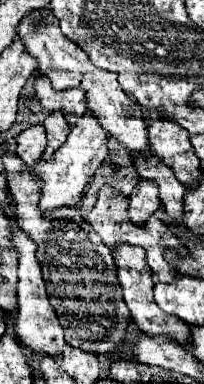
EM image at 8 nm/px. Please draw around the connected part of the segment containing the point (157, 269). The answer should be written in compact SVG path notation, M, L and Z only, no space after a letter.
M102 186L100 194L98 194L98 202L96 206L88 212L86 220L90 222L90 226L98 232L98 236L102 238L102 242L110 248L114 248L116 244L130 244L130 246L142 246L146 250L146 260L152 268L154 274L160 274L160 282L170 282L174 276L178 276L178 270L174 270L174 266L170 266L164 258L164 252L166 252L166 246L170 246L170 250L178 250L178 244L180 238L176 238L172 232L170 232L167 224L158 220L156 216L150 216L148 218L148 224L146 226L136 226L130 222L128 218L128 198L124 198L122 194L118 194L112 186Z

